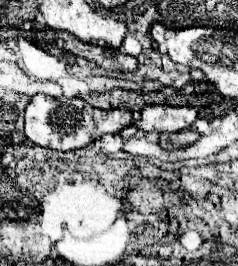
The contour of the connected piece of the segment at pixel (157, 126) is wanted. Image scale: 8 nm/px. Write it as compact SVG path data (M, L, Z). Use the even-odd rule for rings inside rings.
M146 106L142 110L142 118L136 124L144 132L158 132L158 134L172 134L182 132L194 124L198 112L188 106Z

